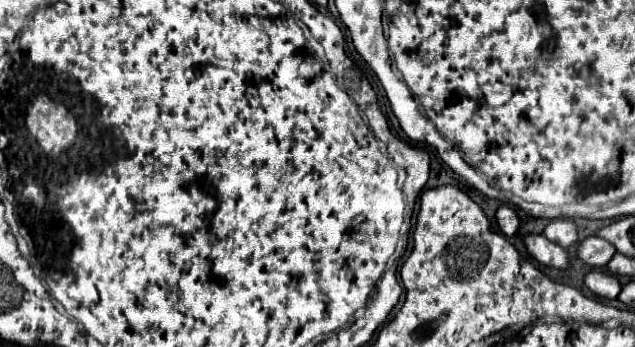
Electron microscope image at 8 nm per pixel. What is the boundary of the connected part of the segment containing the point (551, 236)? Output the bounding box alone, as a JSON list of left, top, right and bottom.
[545,219,577,247]

